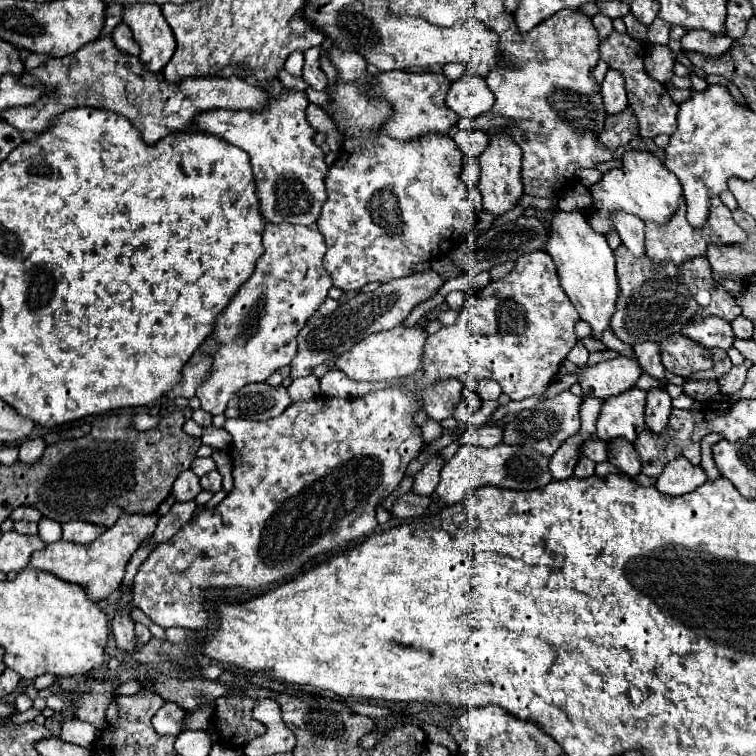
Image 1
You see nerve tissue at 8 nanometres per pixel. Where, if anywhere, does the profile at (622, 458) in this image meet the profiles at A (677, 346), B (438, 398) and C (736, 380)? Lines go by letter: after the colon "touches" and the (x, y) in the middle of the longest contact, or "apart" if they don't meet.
A: apart
B: apart
C: apart

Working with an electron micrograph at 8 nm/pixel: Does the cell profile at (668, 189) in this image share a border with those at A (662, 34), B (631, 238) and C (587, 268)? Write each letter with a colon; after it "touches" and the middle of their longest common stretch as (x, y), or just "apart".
A: apart
B: touches (630, 214)
C: touches (592, 229)

